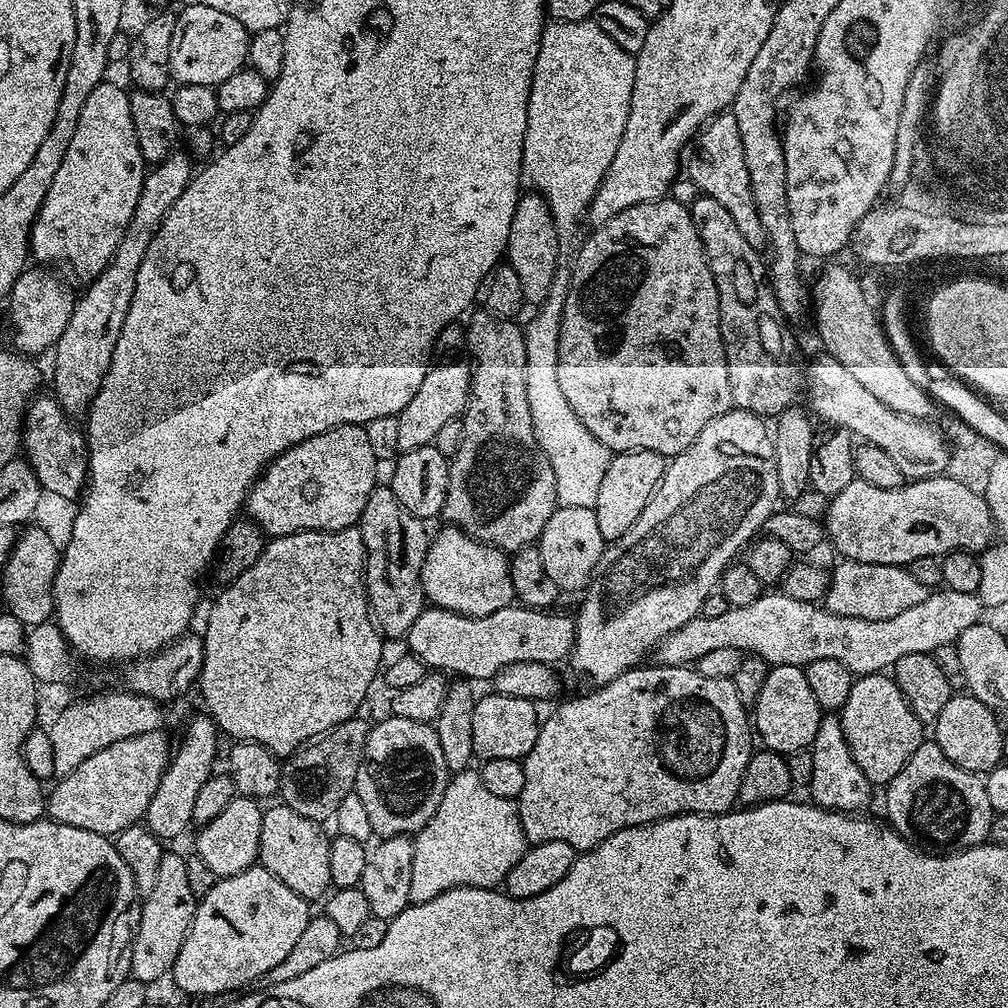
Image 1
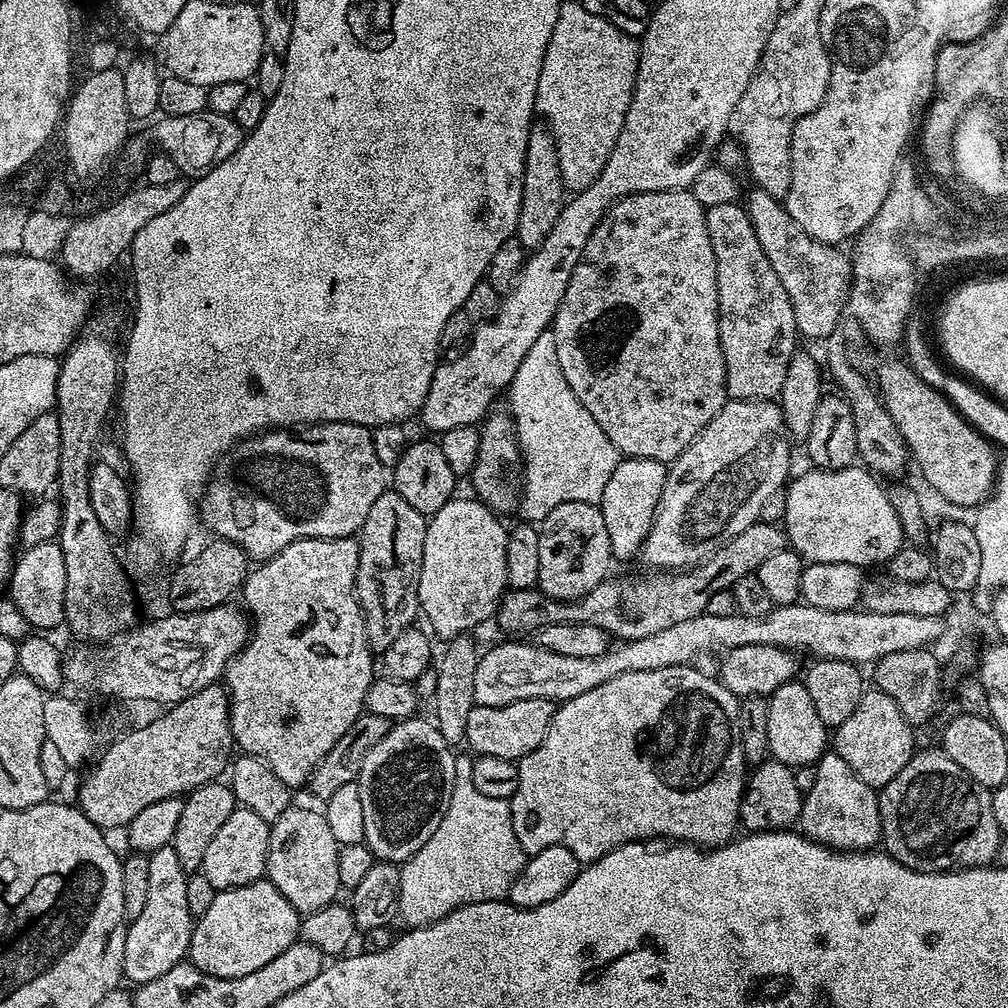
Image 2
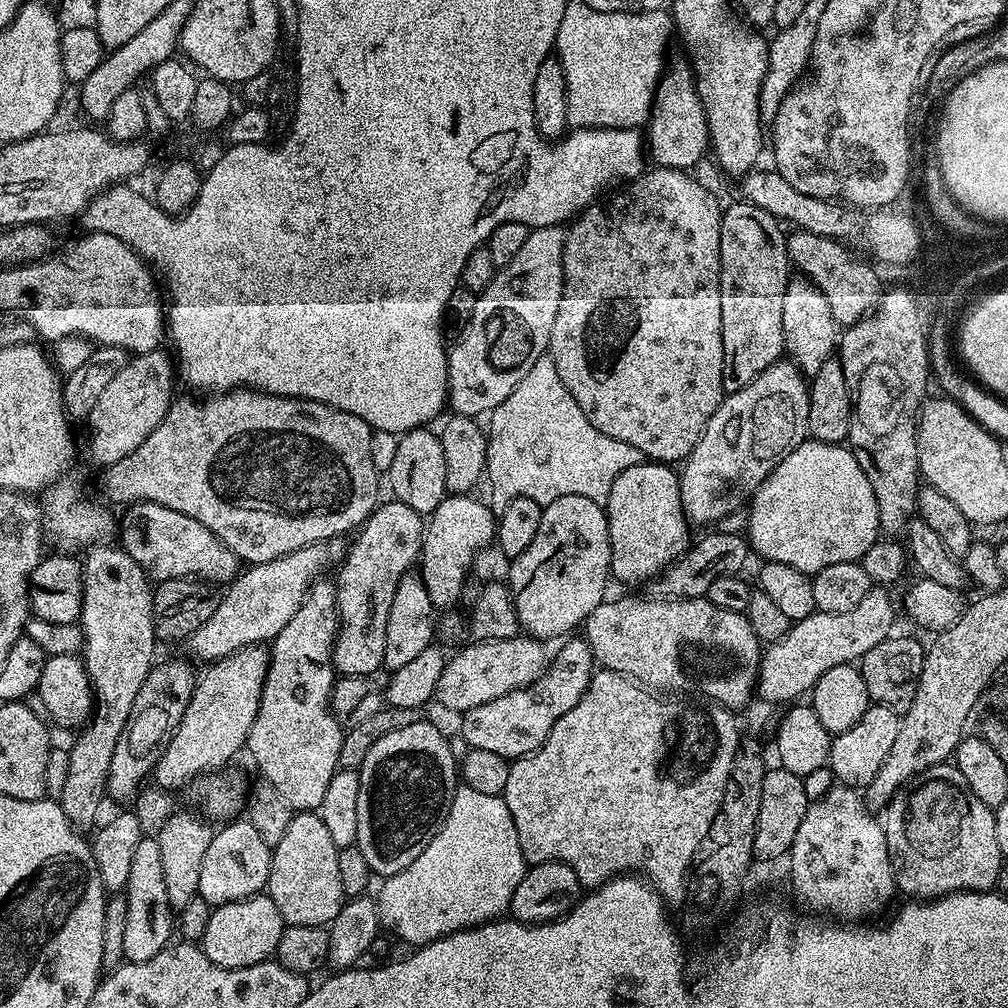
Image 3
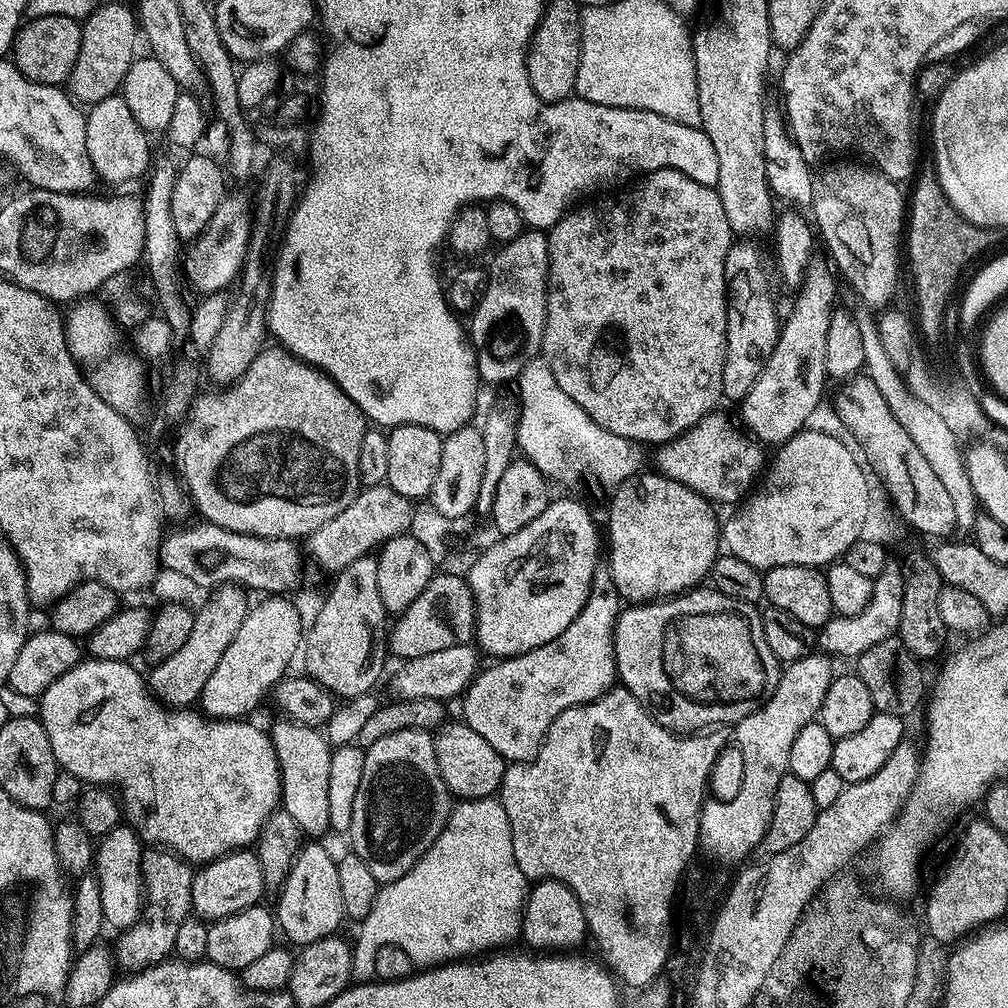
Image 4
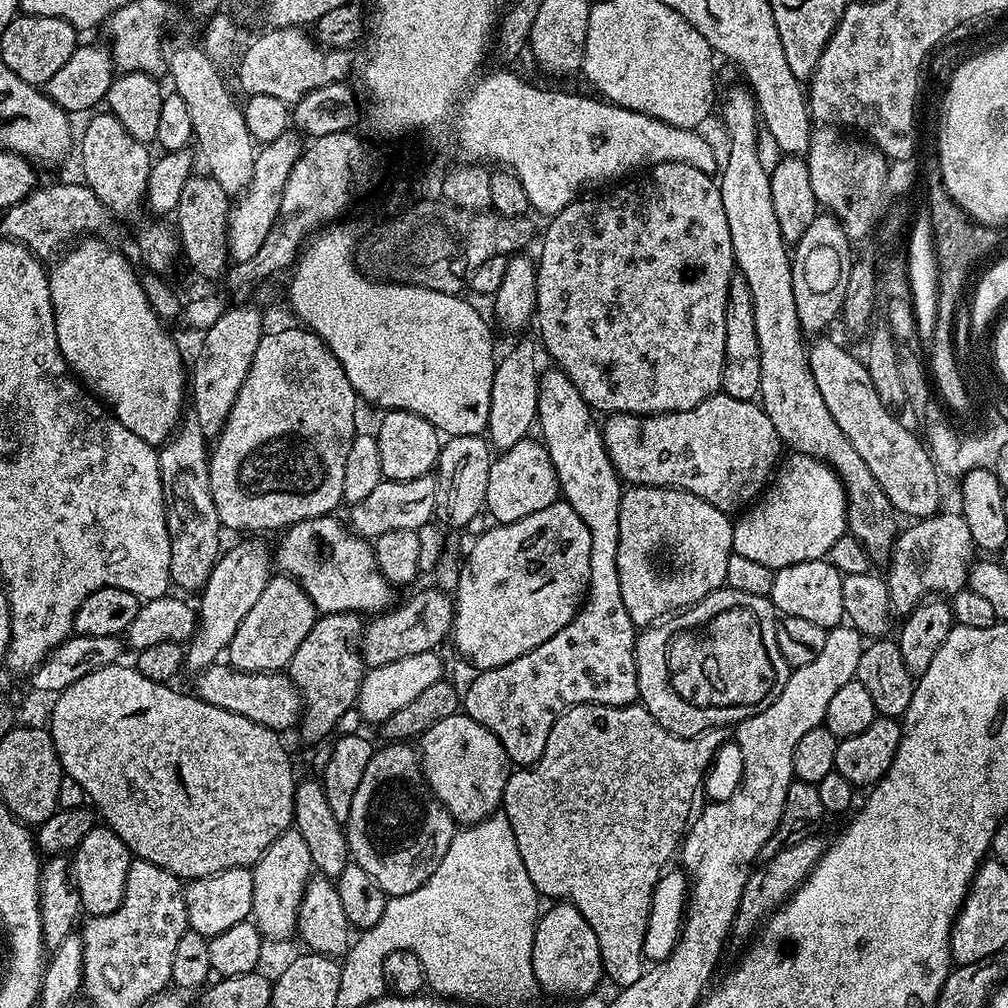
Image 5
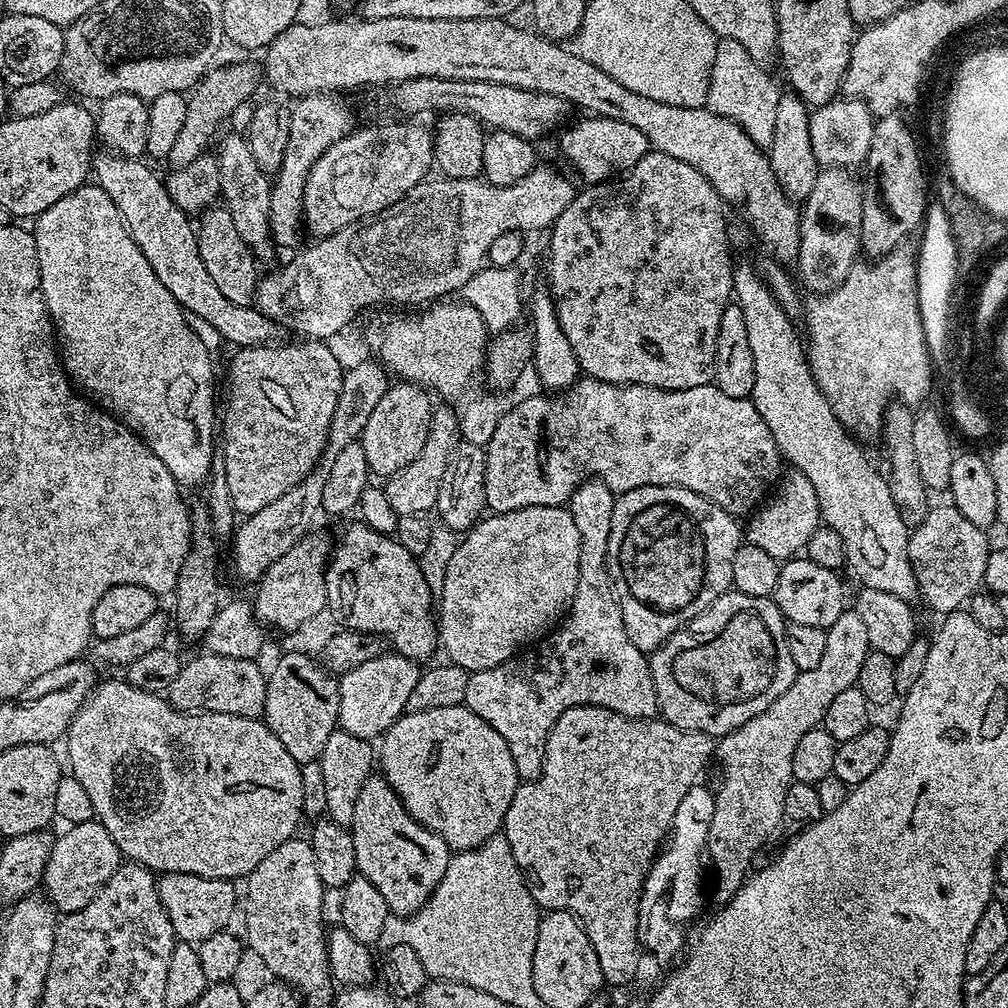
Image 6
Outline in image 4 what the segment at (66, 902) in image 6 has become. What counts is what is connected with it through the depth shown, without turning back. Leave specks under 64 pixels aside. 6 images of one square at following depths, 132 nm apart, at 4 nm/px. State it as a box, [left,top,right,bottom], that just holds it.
[94,826,146,930]

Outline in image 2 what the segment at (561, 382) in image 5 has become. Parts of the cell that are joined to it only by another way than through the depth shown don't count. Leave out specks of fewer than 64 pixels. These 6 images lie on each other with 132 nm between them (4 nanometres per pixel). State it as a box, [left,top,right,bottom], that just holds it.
[464,698,557,762]

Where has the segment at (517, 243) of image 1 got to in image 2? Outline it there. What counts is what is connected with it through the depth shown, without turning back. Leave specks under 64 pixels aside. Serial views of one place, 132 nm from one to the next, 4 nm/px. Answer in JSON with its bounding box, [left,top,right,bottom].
[514,122,566,250]

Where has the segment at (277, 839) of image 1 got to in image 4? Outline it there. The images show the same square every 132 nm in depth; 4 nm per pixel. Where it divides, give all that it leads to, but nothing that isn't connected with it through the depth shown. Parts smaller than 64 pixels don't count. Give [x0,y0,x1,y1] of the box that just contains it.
[274,842,346,946]

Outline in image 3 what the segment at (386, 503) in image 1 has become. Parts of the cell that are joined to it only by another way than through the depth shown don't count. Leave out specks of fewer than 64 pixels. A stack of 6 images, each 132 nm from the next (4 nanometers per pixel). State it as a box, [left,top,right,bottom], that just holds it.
[331,498,425,676]

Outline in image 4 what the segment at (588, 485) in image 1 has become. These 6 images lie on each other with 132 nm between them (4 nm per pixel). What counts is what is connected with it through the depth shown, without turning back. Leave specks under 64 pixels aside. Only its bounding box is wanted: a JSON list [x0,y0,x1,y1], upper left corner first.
[516,358,645,490]

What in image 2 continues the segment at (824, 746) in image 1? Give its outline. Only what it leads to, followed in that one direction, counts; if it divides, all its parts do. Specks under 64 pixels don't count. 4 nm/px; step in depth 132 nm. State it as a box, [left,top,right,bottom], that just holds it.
[798,750,881,852]

